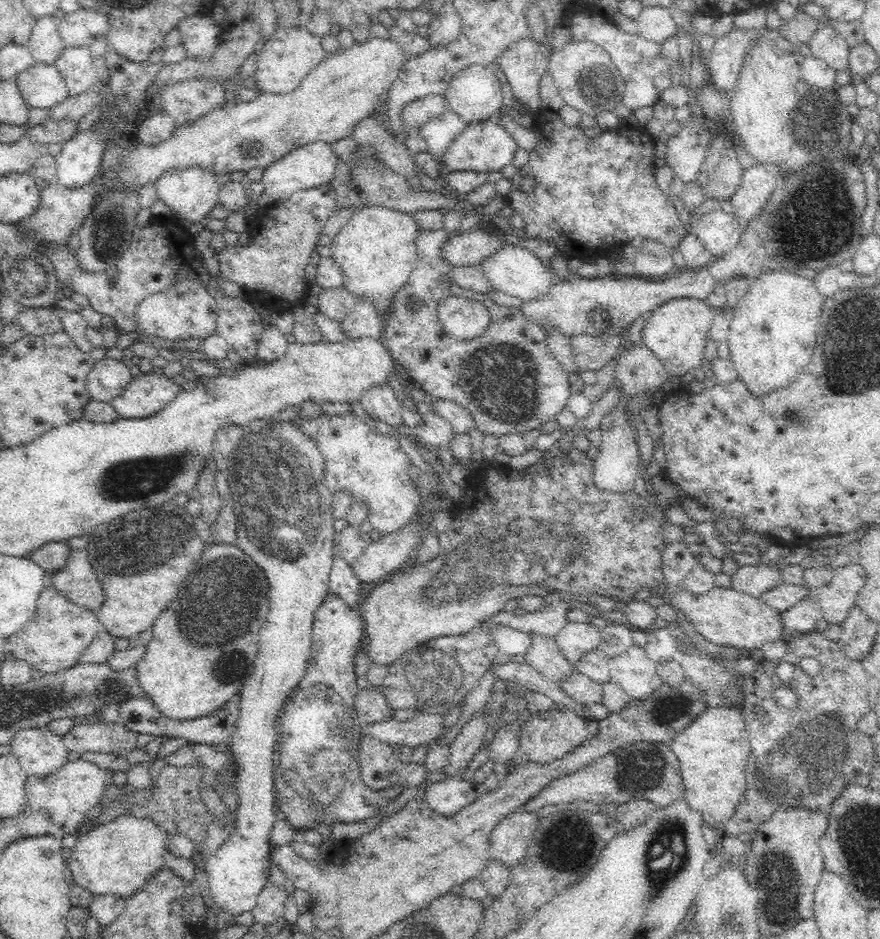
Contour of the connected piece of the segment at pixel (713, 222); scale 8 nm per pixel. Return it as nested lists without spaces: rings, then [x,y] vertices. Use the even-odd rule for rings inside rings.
[[[719,207],[715,210],[709,209],[707,213],[699,216],[698,223],[695,226],[695,234],[699,241],[718,258],[725,252],[732,250],[741,239],[741,234],[744,229],[741,224],[736,220],[732,213],[725,213]]]

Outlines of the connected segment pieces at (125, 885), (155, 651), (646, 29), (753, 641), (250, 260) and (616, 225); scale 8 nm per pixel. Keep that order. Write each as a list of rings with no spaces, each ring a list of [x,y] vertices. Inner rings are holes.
[[[127,813],[104,824],[90,820],[76,834],[67,869],[71,869],[74,883],[93,895],[114,894],[126,898],[140,890],[165,866],[163,856],[167,841],[166,832],[148,817]]]
[[[207,544],[192,574],[180,586],[178,596],[151,626],[152,638],[136,664],[138,683],[154,709],[168,719],[183,721],[206,716],[238,696],[244,681],[254,672],[259,650],[258,632],[268,612],[268,581],[264,571],[236,545]]]
[[[646,6],[635,21],[642,39],[663,43],[664,40],[677,36],[678,27],[666,8]]]
[[[714,587],[702,596],[693,596],[682,588],[676,594],[669,603],[673,609],[681,609],[696,628],[696,632],[718,646],[752,651],[760,649],[766,642],[783,638],[786,634],[780,612],[761,599],[736,592],[730,587]]]
[[[331,182],[322,186],[295,192],[287,201],[283,201],[272,210],[266,210],[256,218],[256,236],[251,237],[251,242],[245,245],[228,246],[219,252],[219,276],[226,276],[230,282],[235,282],[245,289],[243,301],[252,304],[252,309],[263,320],[268,322],[274,312],[288,312],[305,300],[309,283],[305,279],[306,266],[312,252],[316,251],[322,227],[334,214],[338,213],[336,190]]]
[[[549,109],[542,110],[538,114],[534,115],[534,124],[532,127],[536,132],[538,132],[538,144],[529,151],[528,162],[523,166],[519,167],[516,174],[510,178],[511,179],[511,191],[506,195],[506,201],[508,202],[508,207],[517,210],[518,214],[522,216],[522,221],[524,226],[522,230],[524,240],[538,239],[540,242],[547,241],[550,245],[554,246],[555,250],[560,252],[564,258],[578,258],[582,261],[589,261],[590,258],[600,258],[606,257],[610,252],[614,252],[616,249],[620,249],[624,246],[625,243],[633,240],[636,240],[640,237],[647,237],[654,240],[660,241],[662,244],[665,244],[667,248],[672,252],[673,249],[676,249],[679,246],[679,242],[682,238],[688,236],[686,229],[684,229],[684,224],[676,212],[676,207],[674,204],[668,200],[668,198],[662,195],[656,179],[654,178],[654,146],[655,139],[650,135],[646,129],[640,129],[630,125],[624,125],[617,130],[612,131],[603,131],[600,136],[596,138],[588,138],[583,132],[582,126],[574,126],[570,128],[562,121],[558,113],[550,111]],[[523,176],[531,177],[534,181],[533,189],[530,192],[522,190],[522,179]]]

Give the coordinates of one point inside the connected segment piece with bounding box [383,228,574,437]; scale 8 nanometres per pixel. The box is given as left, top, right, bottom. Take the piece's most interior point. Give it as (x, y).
(508, 380)

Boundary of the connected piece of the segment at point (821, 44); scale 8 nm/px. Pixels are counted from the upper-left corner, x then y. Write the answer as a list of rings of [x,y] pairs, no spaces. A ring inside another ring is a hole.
[[[821,26],[809,40],[812,56],[824,60],[837,73],[849,65],[849,47],[844,38],[826,26]]]

